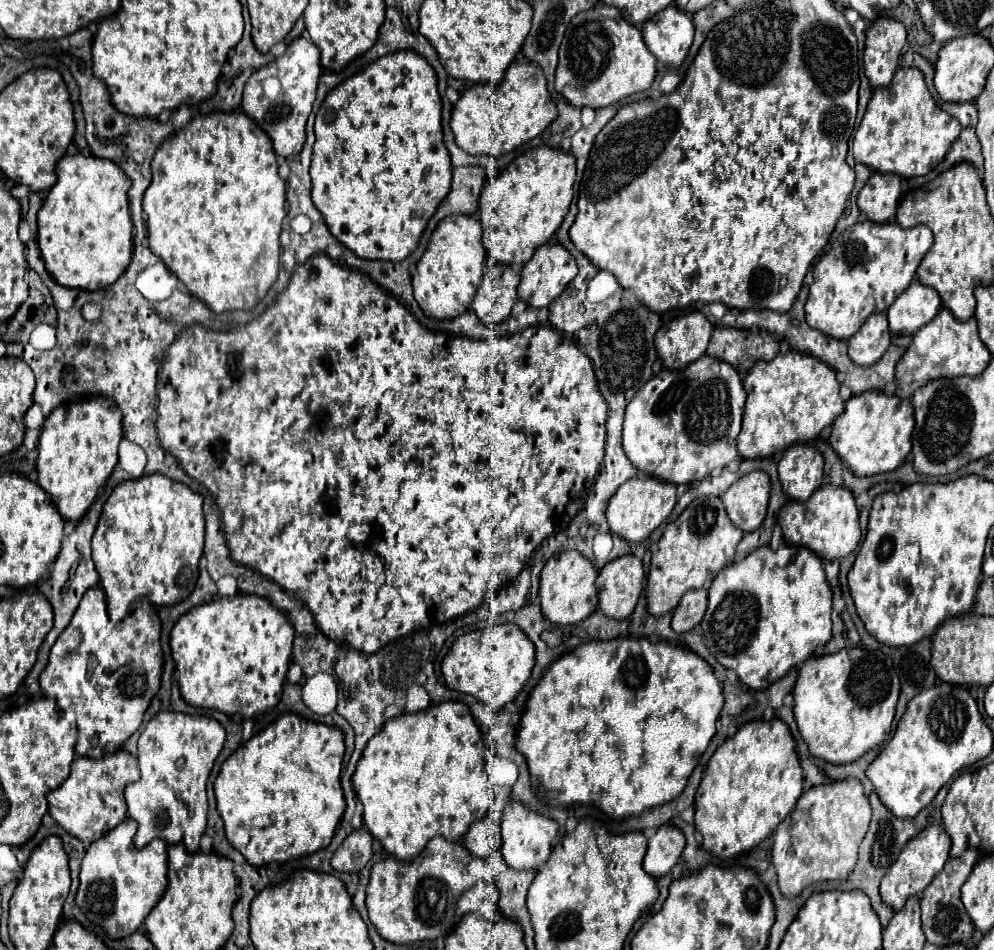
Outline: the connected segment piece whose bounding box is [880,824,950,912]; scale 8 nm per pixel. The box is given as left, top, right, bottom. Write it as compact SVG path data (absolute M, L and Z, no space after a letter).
M940 824L926 826L916 838L908 840L908 844L904 846L898 860L892 864L888 874L882 878L882 884L880 884L882 902L886 906L894 908L894 912L900 910L910 896L918 896L924 888L930 886L930 882L944 868L948 858L950 858L950 836L946 834L944 826L940 826Z

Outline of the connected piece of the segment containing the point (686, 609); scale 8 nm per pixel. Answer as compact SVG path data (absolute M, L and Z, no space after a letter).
M700 588L700 590L690 590L688 594L684 594L682 602L678 604L672 616L672 630L674 632L692 630L704 618L706 606L708 606L708 590Z

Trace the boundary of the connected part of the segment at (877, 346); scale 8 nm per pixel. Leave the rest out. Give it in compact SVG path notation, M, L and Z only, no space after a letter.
M874 314L864 326L848 340L848 356L858 366L876 364L890 346L886 314Z

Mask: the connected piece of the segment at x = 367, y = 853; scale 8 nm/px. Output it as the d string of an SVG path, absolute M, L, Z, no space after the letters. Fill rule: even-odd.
M366 828L354 830L332 856L332 868L338 872L360 872L374 856L372 842L374 838Z

